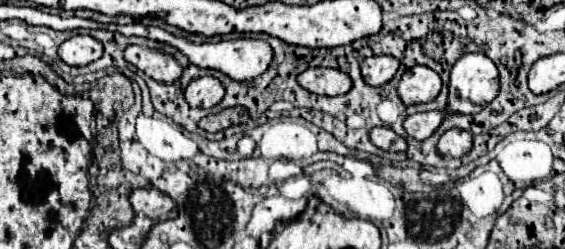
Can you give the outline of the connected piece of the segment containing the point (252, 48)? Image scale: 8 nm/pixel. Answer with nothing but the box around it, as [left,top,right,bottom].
[147,26,273,80]

